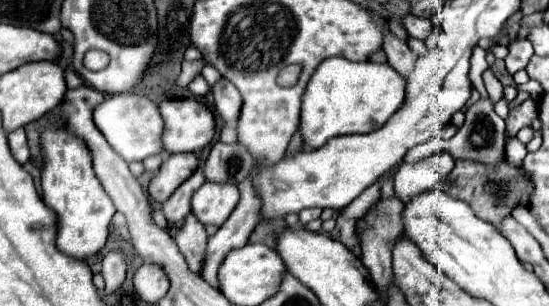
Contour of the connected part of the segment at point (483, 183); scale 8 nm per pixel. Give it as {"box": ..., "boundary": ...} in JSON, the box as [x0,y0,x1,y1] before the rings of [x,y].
{"box":[442,157,532,227],"boundary":[[[506,157],[500,165],[482,165],[482,163],[476,163],[476,161],[456,161],[452,173],[448,175],[448,179],[444,181],[442,189],[450,195],[450,197],[456,197],[456,199],[462,199],[466,201],[472,211],[492,223],[494,227],[498,227],[500,219],[512,215],[512,211],[516,207],[526,207],[530,209],[530,189],[532,189],[532,183],[524,171],[524,167],[514,167]]]}

